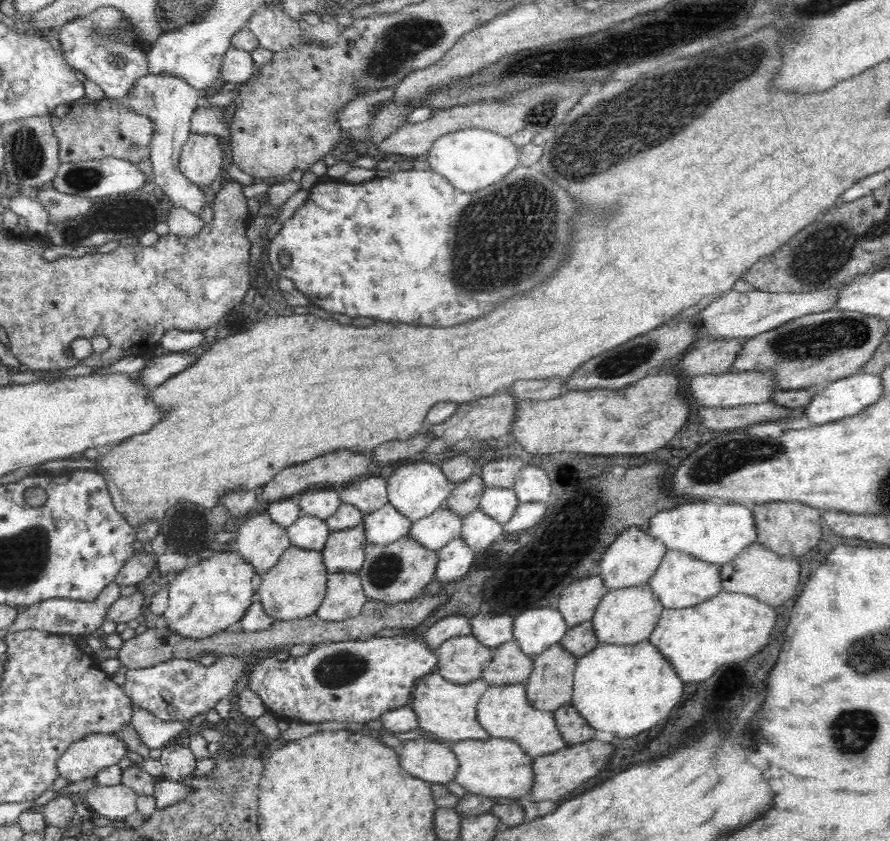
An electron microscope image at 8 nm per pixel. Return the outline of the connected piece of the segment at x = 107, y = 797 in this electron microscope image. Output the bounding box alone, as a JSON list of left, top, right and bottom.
[84,785,137,821]

